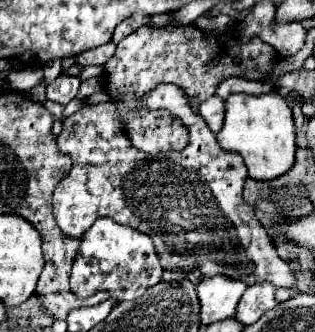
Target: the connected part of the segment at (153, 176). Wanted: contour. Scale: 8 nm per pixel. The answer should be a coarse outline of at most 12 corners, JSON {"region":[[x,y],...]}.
{"region":[[171,83],[139,109],[187,147],[141,153],[113,101],[63,121],[63,235],[99,217],[149,233],[165,269],[293,289],[217,147]]}

